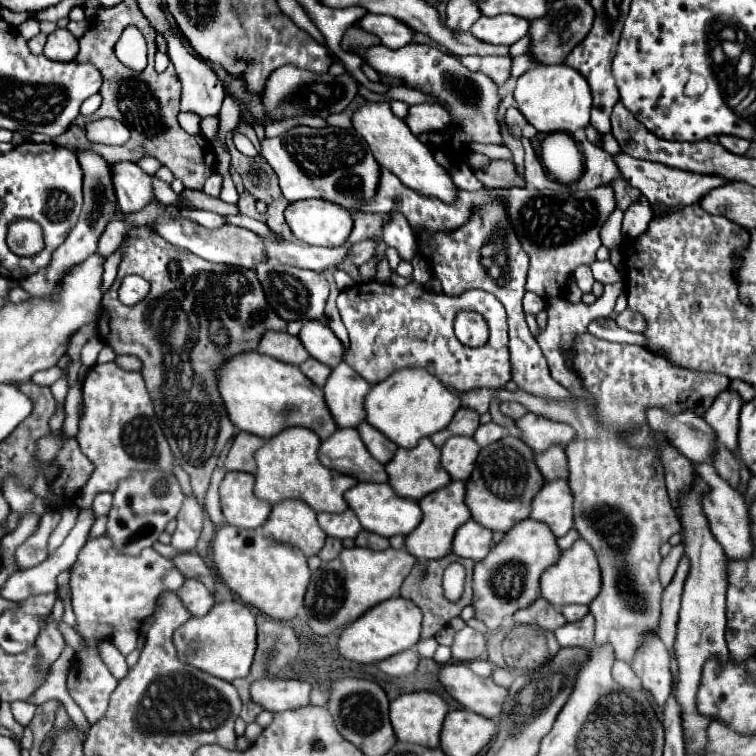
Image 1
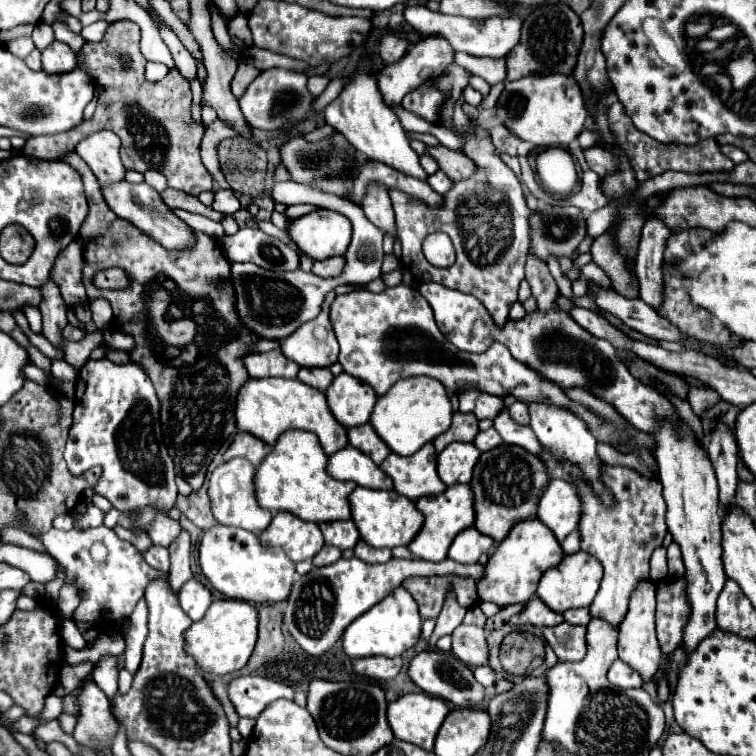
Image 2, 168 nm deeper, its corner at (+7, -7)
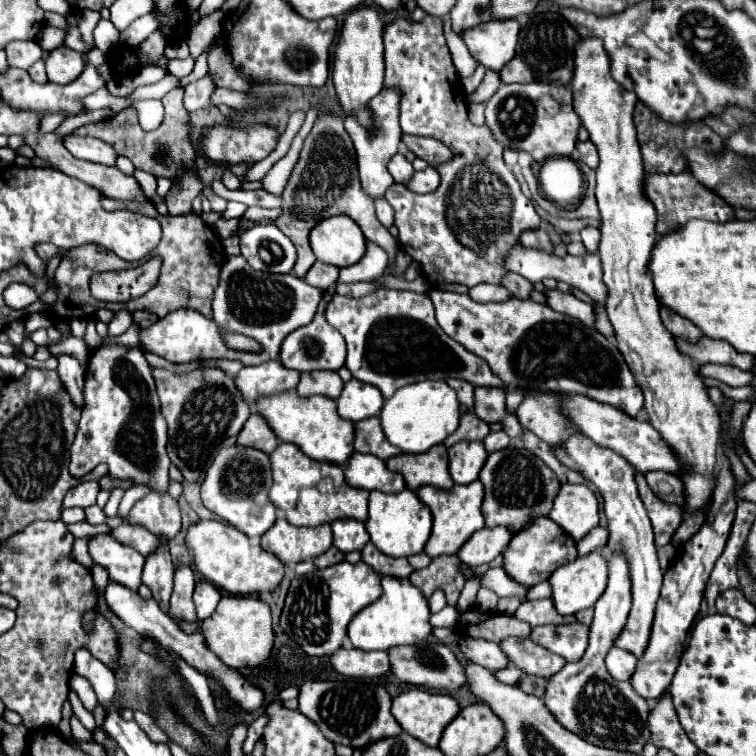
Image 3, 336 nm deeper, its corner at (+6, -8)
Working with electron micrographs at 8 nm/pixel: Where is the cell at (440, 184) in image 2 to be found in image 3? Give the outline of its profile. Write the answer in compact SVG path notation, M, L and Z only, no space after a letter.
M428 166L426 170L420 170L420 172L414 172L412 178L408 182L404 182L404 186L416 194L428 194L428 192L434 192L440 184L440 174Z

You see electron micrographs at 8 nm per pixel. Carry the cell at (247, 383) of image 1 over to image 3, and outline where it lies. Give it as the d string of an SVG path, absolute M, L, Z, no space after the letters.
M292 390L284 396L264 396L264 400L256 402L254 410L266 418L266 422L282 442L296 444L304 454L314 460L344 466L354 452L354 422L338 416L334 400L324 400L324 396L312 396L304 400L296 396L296 390Z

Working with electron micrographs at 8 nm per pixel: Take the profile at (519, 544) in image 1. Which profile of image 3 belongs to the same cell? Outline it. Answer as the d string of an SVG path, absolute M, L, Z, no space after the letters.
M536 518L532 520L532 524L520 530L512 538L512 544L508 544L508 548L504 550L504 568L508 576L512 576L514 580L520 580L520 584L528 584L530 588L542 580L548 580L558 566L570 564L576 558L578 558L576 540L568 536L568 532L564 532L550 518Z

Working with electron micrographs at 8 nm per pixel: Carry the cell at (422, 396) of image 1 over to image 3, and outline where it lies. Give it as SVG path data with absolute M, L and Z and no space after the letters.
M424 380L420 384L408 384L408 388L400 388L396 396L386 400L380 412L380 420L386 438L394 446L398 446L402 452L420 454L436 444L442 444L458 428L460 402L456 398L456 392L444 380Z

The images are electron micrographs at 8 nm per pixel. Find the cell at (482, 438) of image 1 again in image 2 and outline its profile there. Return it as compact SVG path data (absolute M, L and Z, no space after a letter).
M493 427L487 429L487 431L479 431L477 437L473 439L473 445L475 445L479 451L489 451L489 449L501 445L501 443L503 443L503 439L499 439L499 433L497 433Z

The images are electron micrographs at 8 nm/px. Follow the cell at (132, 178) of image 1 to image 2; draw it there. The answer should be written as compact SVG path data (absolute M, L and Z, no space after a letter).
M95 131L79 141L75 153L91 167L101 187L125 179L125 169L119 159L121 141L111 131Z

